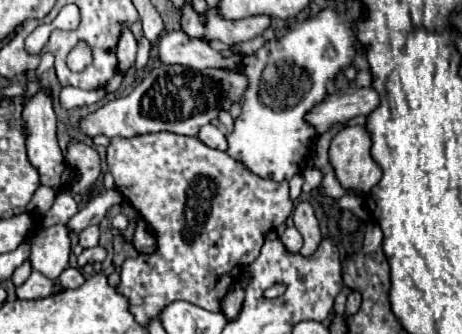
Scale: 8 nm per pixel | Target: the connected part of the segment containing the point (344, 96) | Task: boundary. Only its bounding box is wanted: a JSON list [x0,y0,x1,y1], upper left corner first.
[307,88,379,134]

